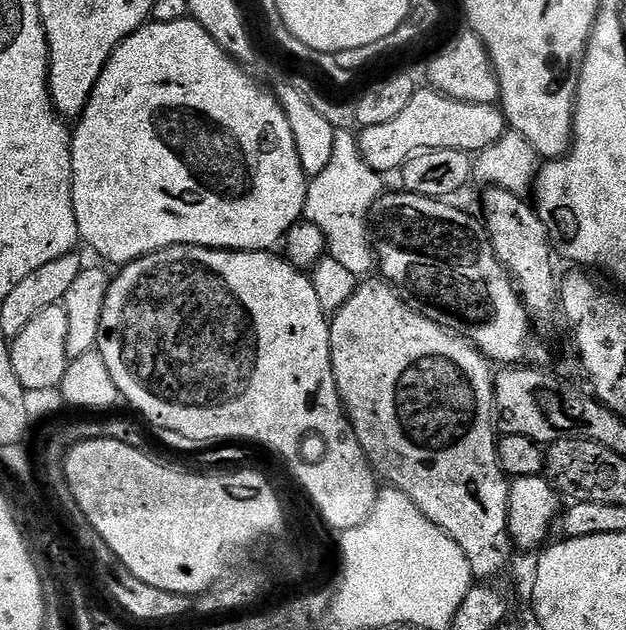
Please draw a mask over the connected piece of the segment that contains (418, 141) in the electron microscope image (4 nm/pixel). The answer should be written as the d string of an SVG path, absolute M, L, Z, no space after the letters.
M419 89L411 97L407 109L383 125L360 128L357 148L363 161L378 173L400 172L401 166L418 151L431 149L455 149L476 153L495 145L499 137L507 133L505 114L500 106L492 103L464 103L432 89Z

